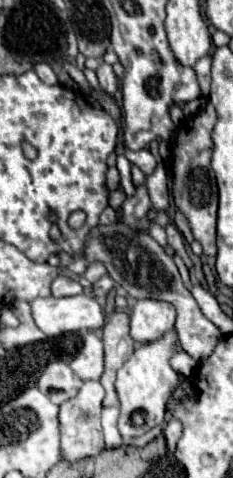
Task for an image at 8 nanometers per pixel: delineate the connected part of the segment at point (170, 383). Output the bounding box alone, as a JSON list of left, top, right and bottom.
[116,330,178,440]

